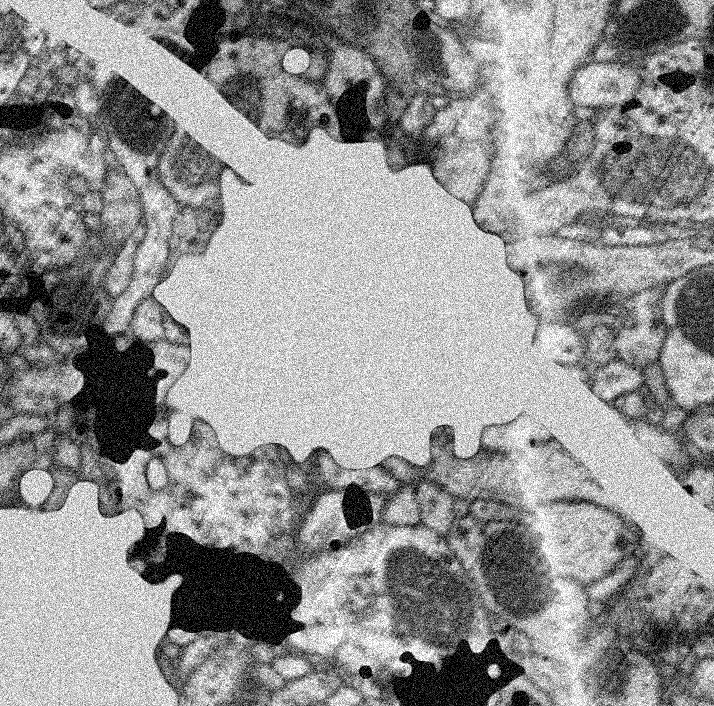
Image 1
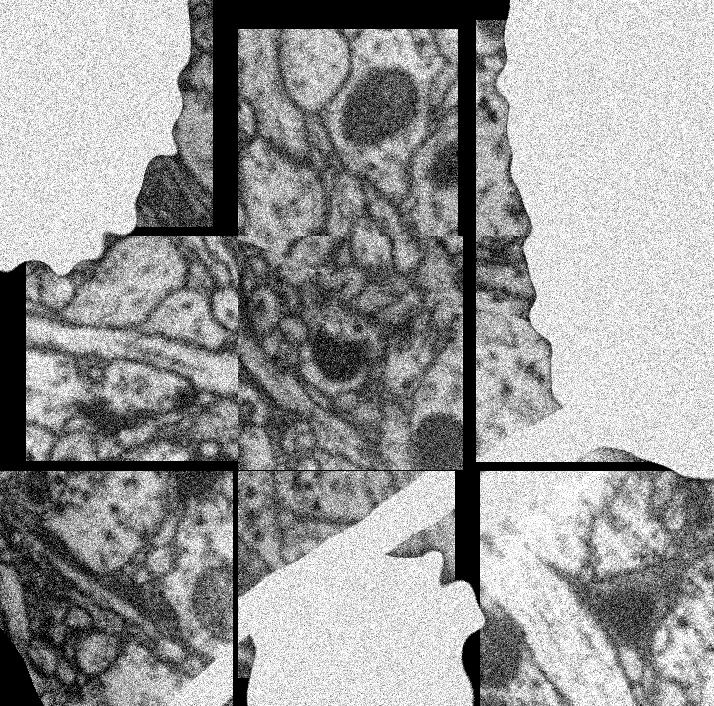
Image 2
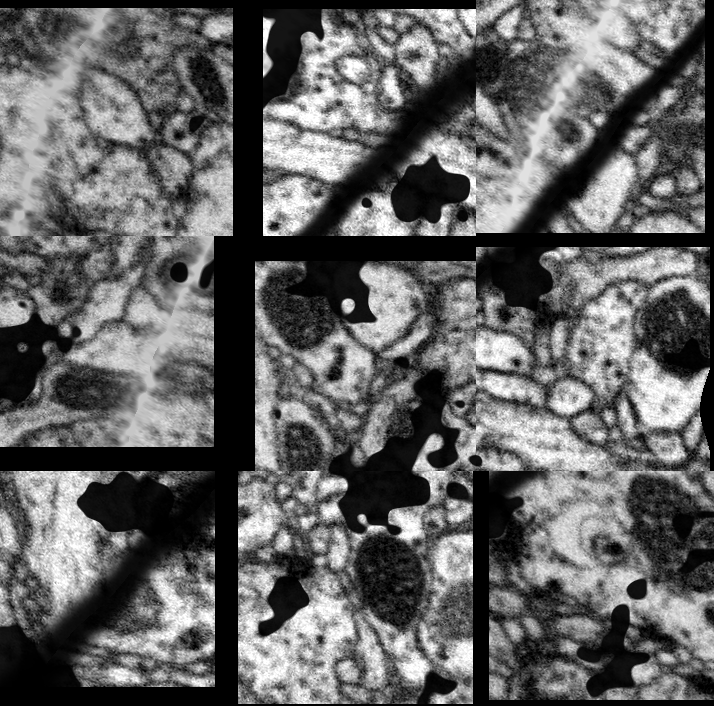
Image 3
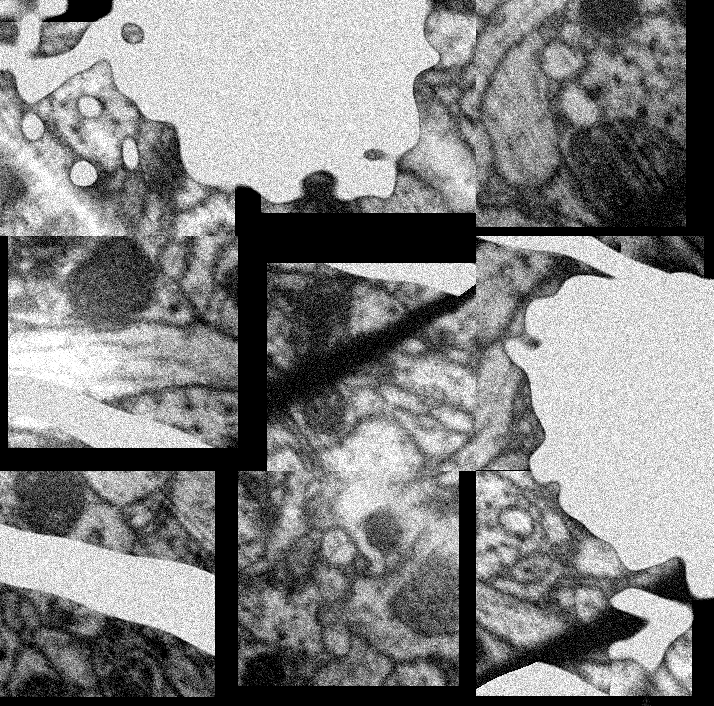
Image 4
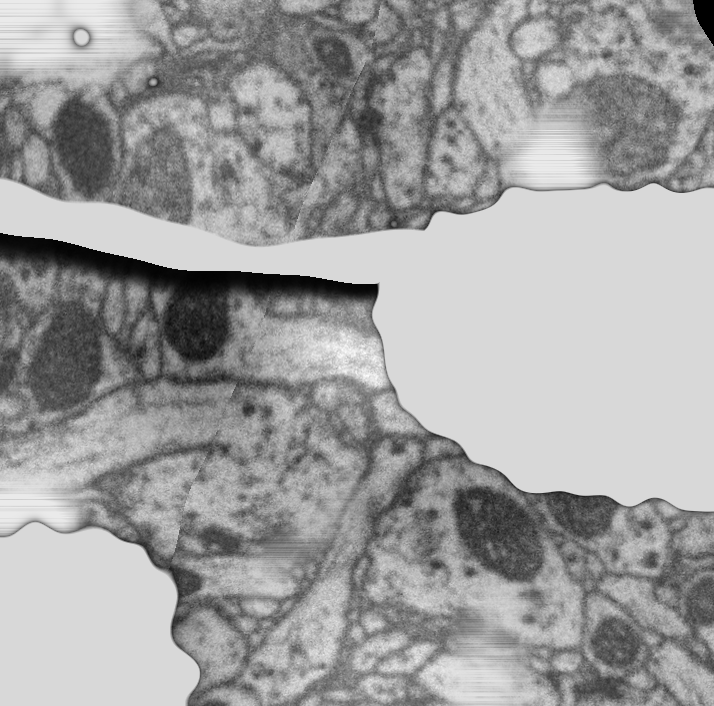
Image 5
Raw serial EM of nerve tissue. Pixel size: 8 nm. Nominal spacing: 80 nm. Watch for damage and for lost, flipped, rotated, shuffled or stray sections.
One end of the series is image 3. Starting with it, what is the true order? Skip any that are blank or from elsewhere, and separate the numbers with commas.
3, 1, 5, 4, 2

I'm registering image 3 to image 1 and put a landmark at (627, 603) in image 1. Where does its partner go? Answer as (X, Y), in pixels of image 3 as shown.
(420, 364)

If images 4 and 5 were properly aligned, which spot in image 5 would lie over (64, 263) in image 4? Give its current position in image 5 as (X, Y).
(18, 347)

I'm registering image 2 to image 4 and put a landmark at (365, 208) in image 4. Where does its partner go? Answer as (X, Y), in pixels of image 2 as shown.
(333, 92)

